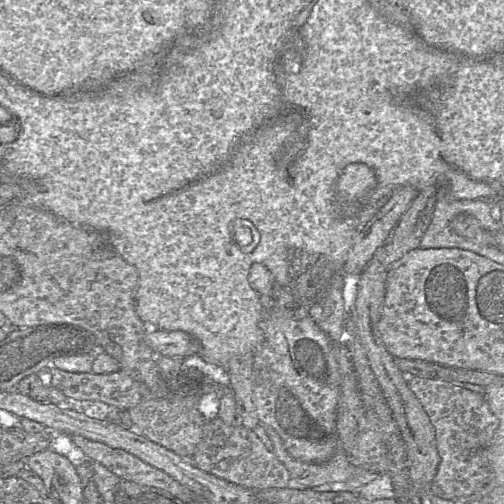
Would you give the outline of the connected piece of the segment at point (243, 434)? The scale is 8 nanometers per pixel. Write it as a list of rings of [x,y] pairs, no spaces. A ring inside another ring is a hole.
[[[220,418],[206,421],[203,435],[194,455],[194,465],[204,472],[232,482],[254,492],[267,488],[286,488],[290,474],[286,467],[269,452],[253,430],[225,424]]]

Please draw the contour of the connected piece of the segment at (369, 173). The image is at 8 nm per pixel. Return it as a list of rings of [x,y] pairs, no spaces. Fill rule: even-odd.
[[[362,163],[347,165],[336,185],[344,215],[355,220],[359,232],[374,219],[395,189],[380,188],[374,171]]]

